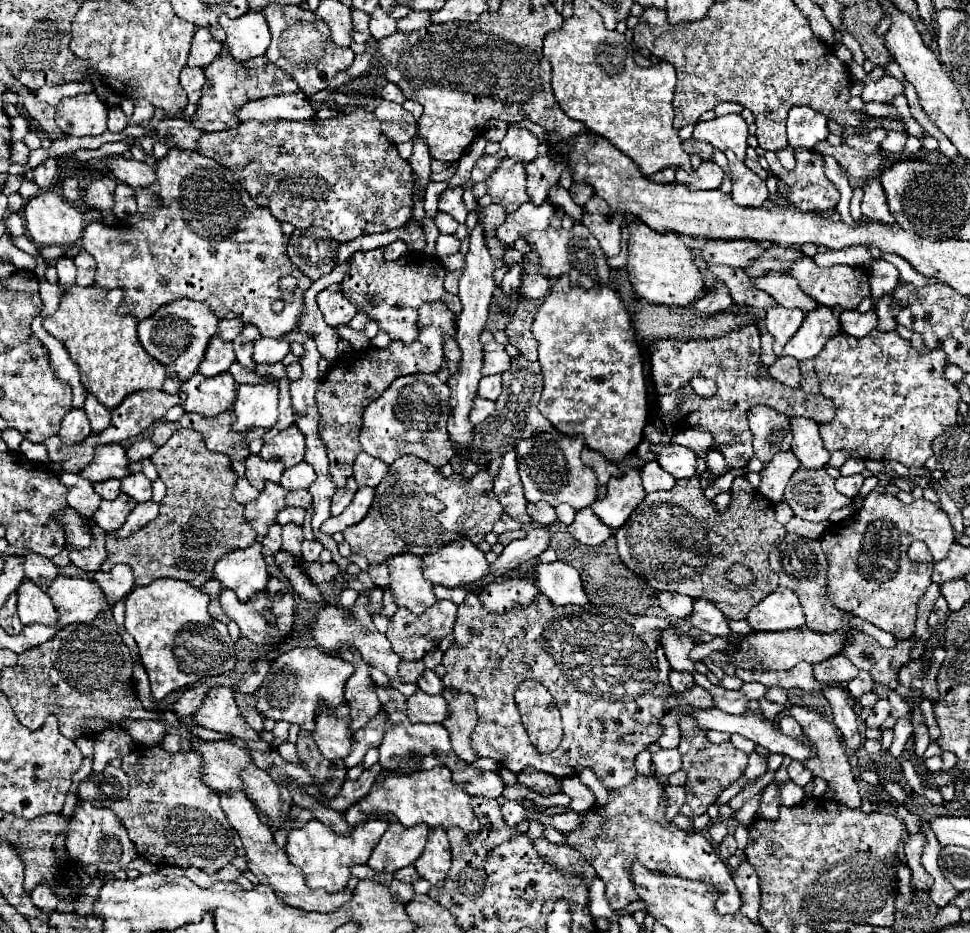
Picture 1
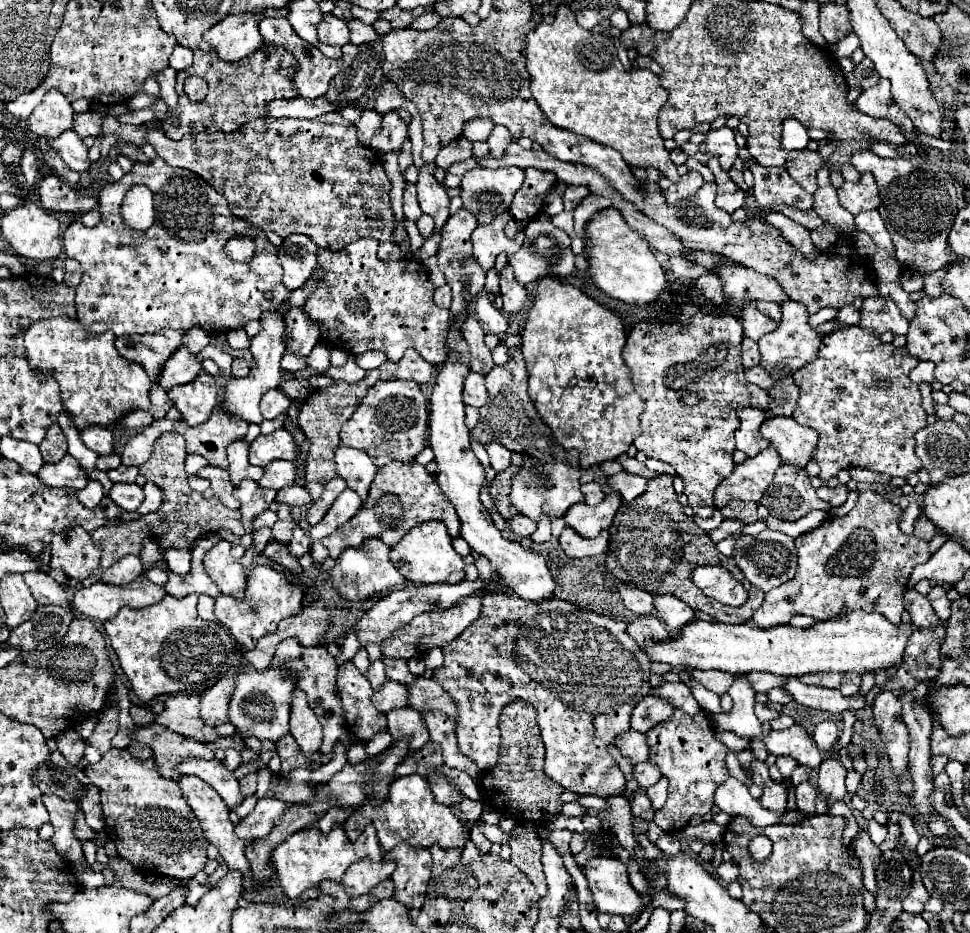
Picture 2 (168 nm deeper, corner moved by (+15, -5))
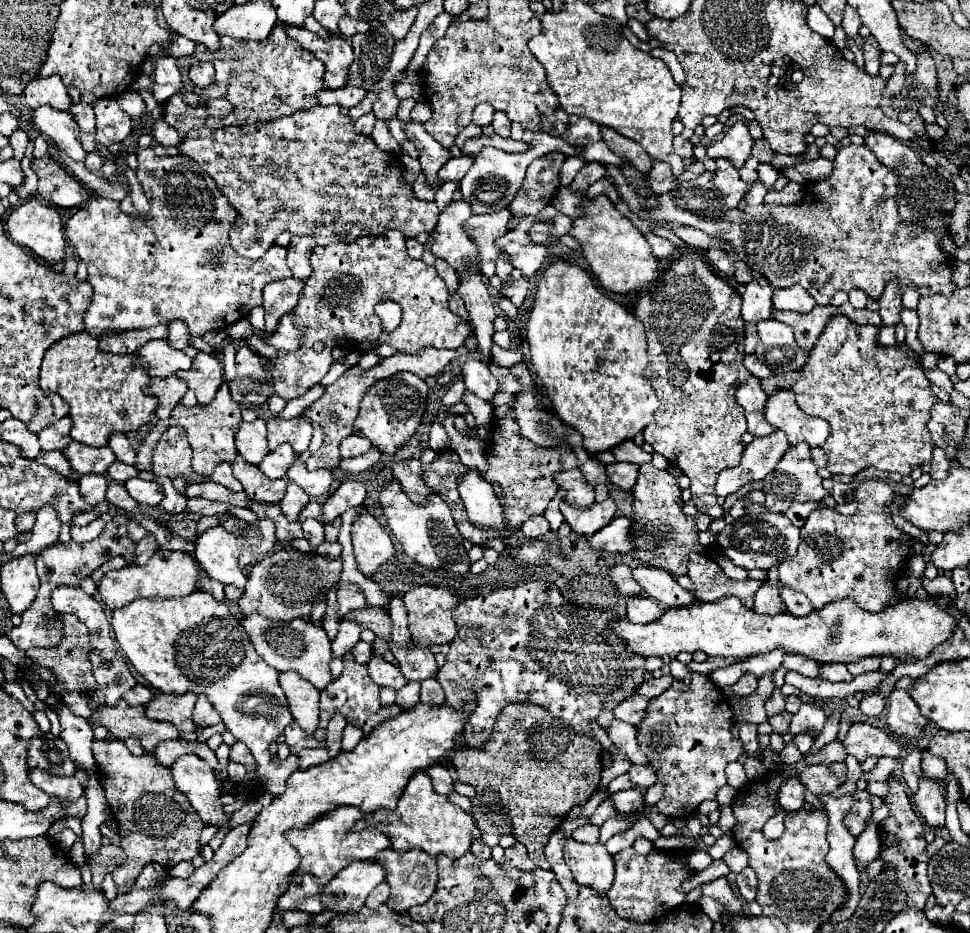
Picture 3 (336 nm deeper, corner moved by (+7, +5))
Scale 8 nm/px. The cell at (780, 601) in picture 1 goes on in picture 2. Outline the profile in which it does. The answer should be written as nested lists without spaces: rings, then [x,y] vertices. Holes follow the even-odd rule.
[[[860,490],[856,506],[846,516],[826,518],[818,528],[794,540],[798,550],[796,576],[766,594],[750,624],[758,628],[788,624],[796,614],[828,620],[856,608],[880,612],[892,624],[900,624],[904,612],[902,594],[908,586],[910,572],[932,556],[926,540],[900,532],[900,516],[902,510],[876,490]]]

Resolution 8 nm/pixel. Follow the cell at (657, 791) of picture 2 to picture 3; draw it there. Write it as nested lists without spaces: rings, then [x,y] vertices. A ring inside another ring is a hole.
[[[656,782],[656,784],[652,784],[652,786],[644,792],[644,800],[646,800],[646,804],[656,804],[656,802],[662,798],[662,792],[664,792],[664,782]]]

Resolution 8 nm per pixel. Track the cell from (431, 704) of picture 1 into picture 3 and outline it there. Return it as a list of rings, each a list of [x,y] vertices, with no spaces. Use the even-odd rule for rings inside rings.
[[[372,656],[370,664],[368,664],[368,672],[370,672],[372,680],[382,688],[386,686],[386,688],[392,688],[392,690],[400,690],[406,684],[406,678],[402,676],[400,668],[382,660],[380,656]]]

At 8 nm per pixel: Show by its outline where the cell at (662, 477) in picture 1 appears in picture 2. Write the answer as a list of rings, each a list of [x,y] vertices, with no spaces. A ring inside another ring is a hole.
[[[622,470],[622,472],[608,478],[608,486],[612,490],[616,490],[624,502],[630,502],[646,490],[646,478],[636,476],[636,474],[632,476],[632,474]]]

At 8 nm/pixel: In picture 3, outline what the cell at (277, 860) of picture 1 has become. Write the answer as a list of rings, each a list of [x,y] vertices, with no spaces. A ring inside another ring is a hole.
[[[182,756],[172,766],[174,782],[180,792],[184,792],[190,804],[196,808],[204,824],[212,824],[218,828],[226,828],[230,824],[230,816],[224,812],[222,790],[216,774],[204,760],[198,756]]]

